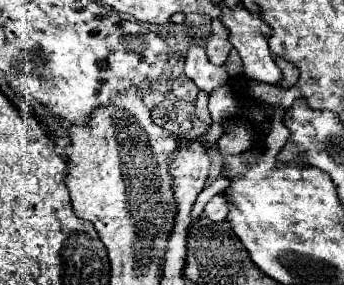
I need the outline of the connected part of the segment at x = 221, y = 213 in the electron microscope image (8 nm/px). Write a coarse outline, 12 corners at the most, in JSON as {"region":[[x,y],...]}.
{"region":[[225,193],[215,195],[203,215],[219,223],[227,219]]}

